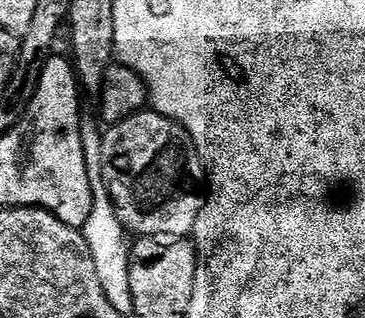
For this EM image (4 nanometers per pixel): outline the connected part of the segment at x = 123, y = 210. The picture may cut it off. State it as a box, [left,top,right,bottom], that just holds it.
[99,110,209,237]

